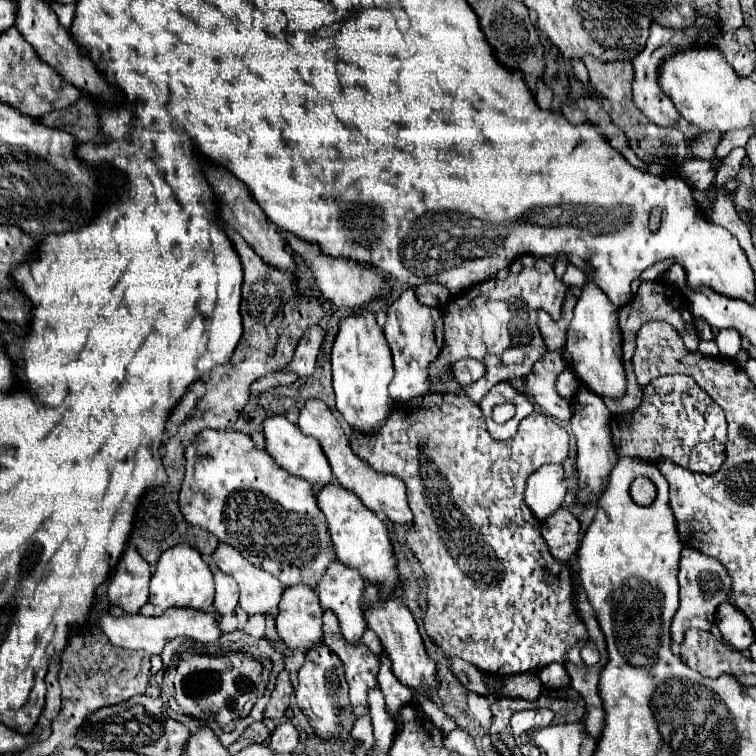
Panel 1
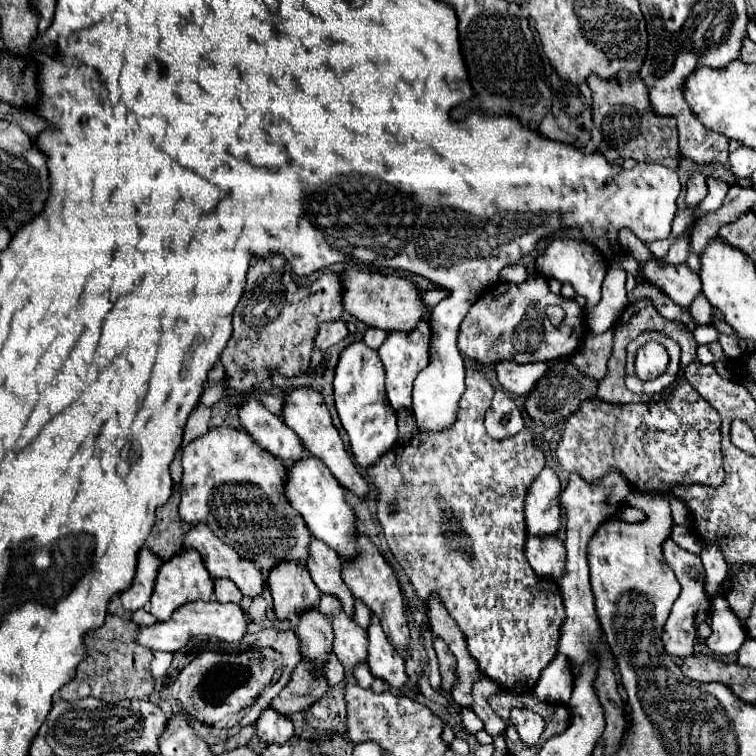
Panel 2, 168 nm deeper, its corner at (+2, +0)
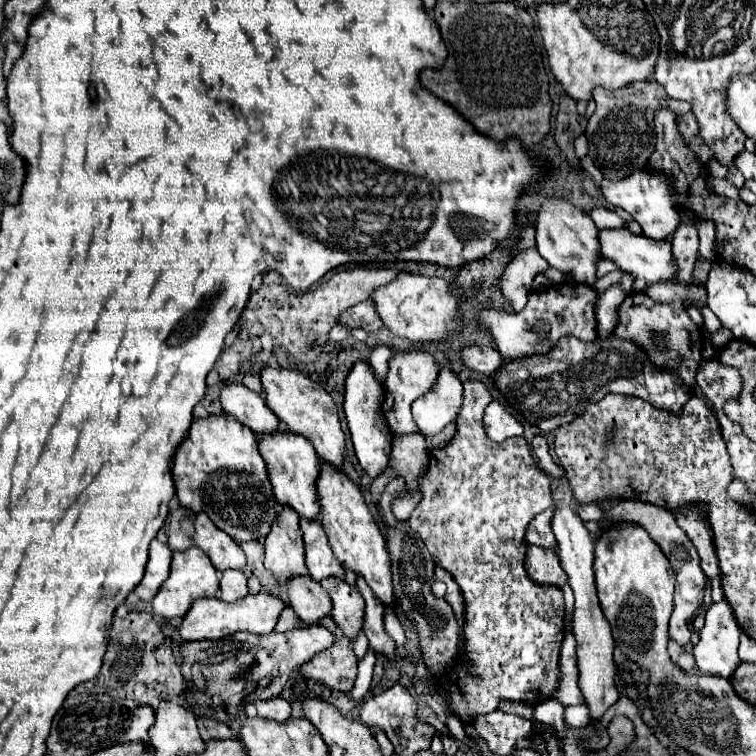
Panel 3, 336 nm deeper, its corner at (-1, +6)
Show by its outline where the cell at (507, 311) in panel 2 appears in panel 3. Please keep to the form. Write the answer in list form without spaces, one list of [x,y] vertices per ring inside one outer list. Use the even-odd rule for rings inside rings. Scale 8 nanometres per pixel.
[[[563,285],[549,287],[543,293],[531,293],[529,303],[521,313],[505,313],[495,309],[485,309],[479,313],[479,321],[493,333],[495,345],[503,359],[519,359],[519,355],[535,355],[551,349],[559,337],[575,335],[583,341],[597,339],[597,321],[595,321],[595,303],[597,291],[589,285]]]

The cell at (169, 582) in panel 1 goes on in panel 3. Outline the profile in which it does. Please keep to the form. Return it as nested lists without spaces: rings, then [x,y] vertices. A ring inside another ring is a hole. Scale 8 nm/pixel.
[[[191,547],[191,551],[173,553],[171,575],[155,595],[151,609],[153,609],[153,615],[157,617],[165,617],[165,619],[183,617],[191,609],[195,599],[217,597],[217,591],[219,591],[219,577],[215,567],[211,567],[211,561],[207,559],[207,555],[203,555],[203,551],[199,551],[197,547]]]

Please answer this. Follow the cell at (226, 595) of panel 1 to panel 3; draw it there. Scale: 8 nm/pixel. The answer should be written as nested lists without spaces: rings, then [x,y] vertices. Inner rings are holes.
[[[227,569],[221,575],[221,599],[227,603],[239,601],[247,595],[247,577],[243,571]]]

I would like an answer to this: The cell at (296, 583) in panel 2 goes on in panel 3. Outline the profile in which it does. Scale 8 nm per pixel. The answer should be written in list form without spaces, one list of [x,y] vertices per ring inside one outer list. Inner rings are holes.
[[[283,507],[265,537],[265,567],[279,581],[291,575],[307,575],[303,551],[299,515],[291,507]]]

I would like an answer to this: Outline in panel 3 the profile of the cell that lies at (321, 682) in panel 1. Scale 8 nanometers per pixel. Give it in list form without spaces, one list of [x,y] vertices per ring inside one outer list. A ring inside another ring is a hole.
[[[293,575],[287,579],[287,589],[289,605],[303,623],[315,625],[323,615],[331,611],[331,597],[309,575]]]

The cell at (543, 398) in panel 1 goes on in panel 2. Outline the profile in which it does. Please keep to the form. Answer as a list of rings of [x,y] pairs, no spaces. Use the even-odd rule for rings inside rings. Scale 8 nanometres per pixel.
[[[504,361],[494,367],[500,385],[520,397],[528,397],[542,375],[554,365],[556,361],[538,361],[538,363],[526,363],[526,365],[516,365],[512,361]]]

